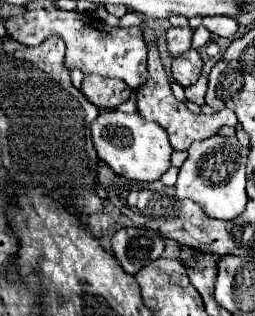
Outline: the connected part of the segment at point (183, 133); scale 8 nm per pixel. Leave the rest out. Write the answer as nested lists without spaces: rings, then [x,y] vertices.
[[[146,41],[146,45],[150,45],[150,47],[148,47],[148,71],[150,71],[150,77],[148,77],[148,81],[146,81],[142,87],[138,87],[138,91],[136,91],[138,113],[140,113],[144,119],[156,121],[158,125],[162,125],[164,131],[168,133],[168,139],[170,139],[172,147],[174,147],[176,151],[186,151],[194,141],[198,141],[198,139],[208,139],[208,137],[216,135],[222,125],[232,125],[232,127],[234,127],[234,125],[238,123],[236,113],[232,113],[232,109],[222,109],[222,111],[218,111],[218,113],[214,113],[214,115],[204,115],[204,113],[196,115],[196,113],[190,113],[190,111],[186,109],[186,105],[180,103],[180,101],[172,95],[172,89],[170,89],[166,71],[164,71],[164,67],[162,67],[162,63],[160,63],[160,53],[158,53],[156,45],[152,45],[152,43],[148,43],[148,41]]]

